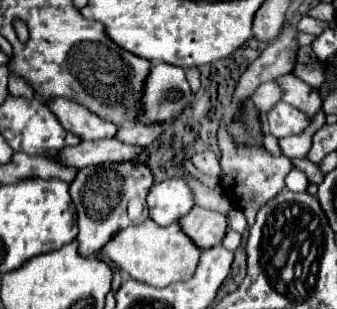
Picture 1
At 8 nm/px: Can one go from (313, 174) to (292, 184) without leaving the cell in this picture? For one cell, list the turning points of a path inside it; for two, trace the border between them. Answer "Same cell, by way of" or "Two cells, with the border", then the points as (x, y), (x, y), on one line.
Two cells, with the border (293, 165), (297, 166), (300, 170), (304, 171), (304, 174), (306, 174), (306, 178), (308, 179), (309, 184)

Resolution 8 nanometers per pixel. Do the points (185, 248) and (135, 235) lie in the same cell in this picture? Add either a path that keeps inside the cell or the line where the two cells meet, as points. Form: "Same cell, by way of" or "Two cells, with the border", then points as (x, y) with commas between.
Same cell, by way of (160, 247)

